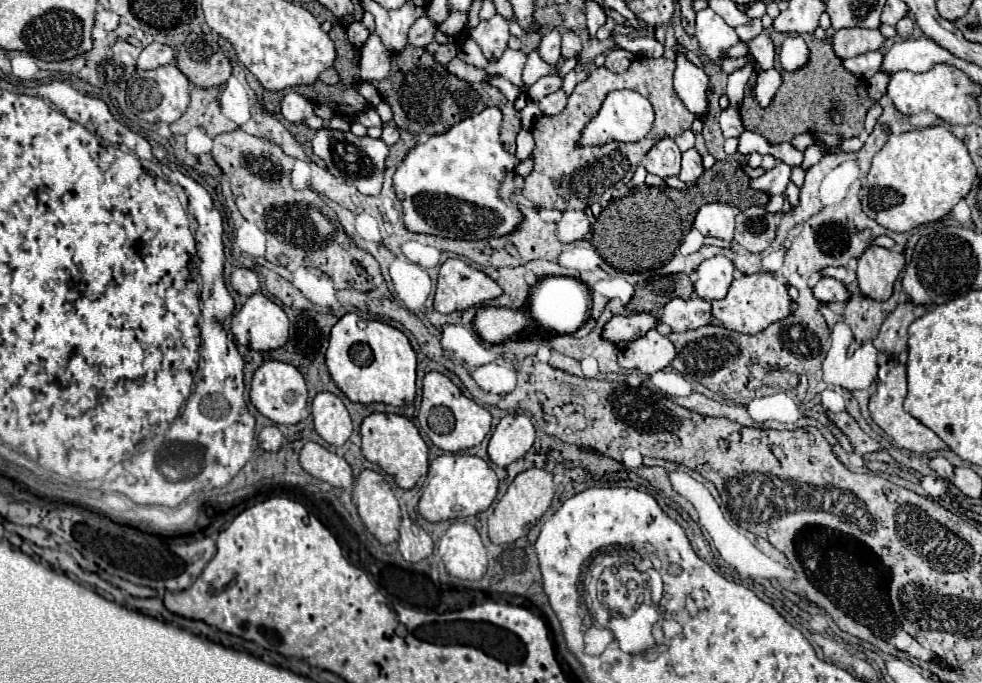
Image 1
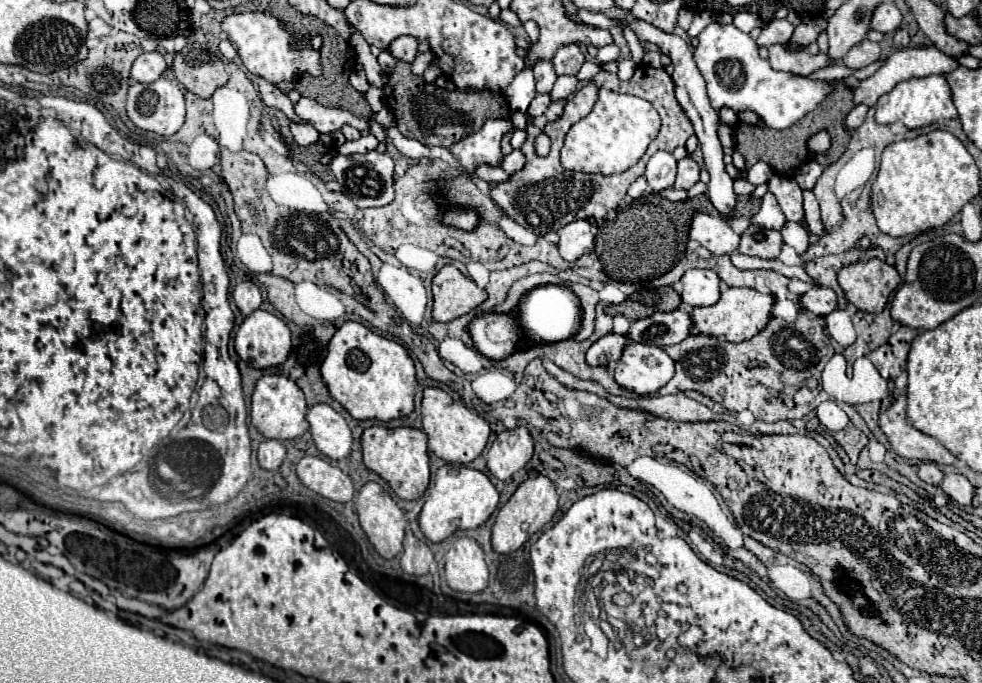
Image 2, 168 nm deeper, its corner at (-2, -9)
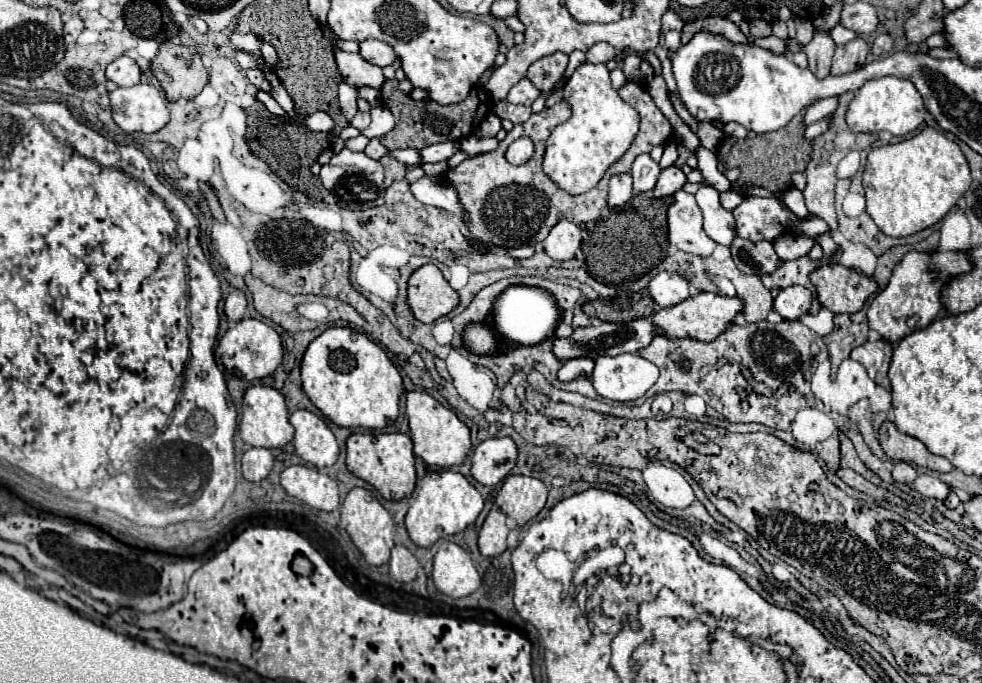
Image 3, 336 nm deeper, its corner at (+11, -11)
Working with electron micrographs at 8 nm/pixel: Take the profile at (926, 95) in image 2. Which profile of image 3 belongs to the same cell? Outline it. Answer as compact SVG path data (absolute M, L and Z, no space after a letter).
M881 77L867 81L849 103L849 109L845 113L845 121L855 133L879 133L889 131L891 135L903 137L911 131L915 131L923 123L923 101L919 91L909 83L907 79L899 77Z

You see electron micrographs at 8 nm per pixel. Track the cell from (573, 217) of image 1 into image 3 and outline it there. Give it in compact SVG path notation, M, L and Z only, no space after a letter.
M559 221L543 241L545 253L555 261L573 259L581 247L581 229L571 221Z

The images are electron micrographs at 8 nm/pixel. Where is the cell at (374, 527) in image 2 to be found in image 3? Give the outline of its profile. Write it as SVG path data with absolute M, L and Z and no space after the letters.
M355 487L347 493L347 497L341 505L341 525L345 525L345 531L349 533L351 541L363 553L363 557L369 565L379 567L389 561L389 553L393 547L393 537L395 537L395 523L393 523L391 515L387 513L387 509L377 501L377 497L371 491L367 491L363 487Z

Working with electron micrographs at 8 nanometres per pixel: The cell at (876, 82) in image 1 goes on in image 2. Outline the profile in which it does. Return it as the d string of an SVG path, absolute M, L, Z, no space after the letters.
M856 105L856 109L853 109L846 117L846 127L848 129L858 128L864 122L866 111L868 111L866 105Z

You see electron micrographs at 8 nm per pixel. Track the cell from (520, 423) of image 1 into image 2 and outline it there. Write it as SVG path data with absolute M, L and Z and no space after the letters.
M526 427L504 431L492 443L486 455L486 467L496 479L508 479L520 471L534 453L534 441Z

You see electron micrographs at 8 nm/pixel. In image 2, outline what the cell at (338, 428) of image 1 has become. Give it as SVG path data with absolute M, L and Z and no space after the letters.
M314 405L308 415L310 433L320 449L330 459L344 459L352 451L352 433L346 419L334 411L330 405Z

